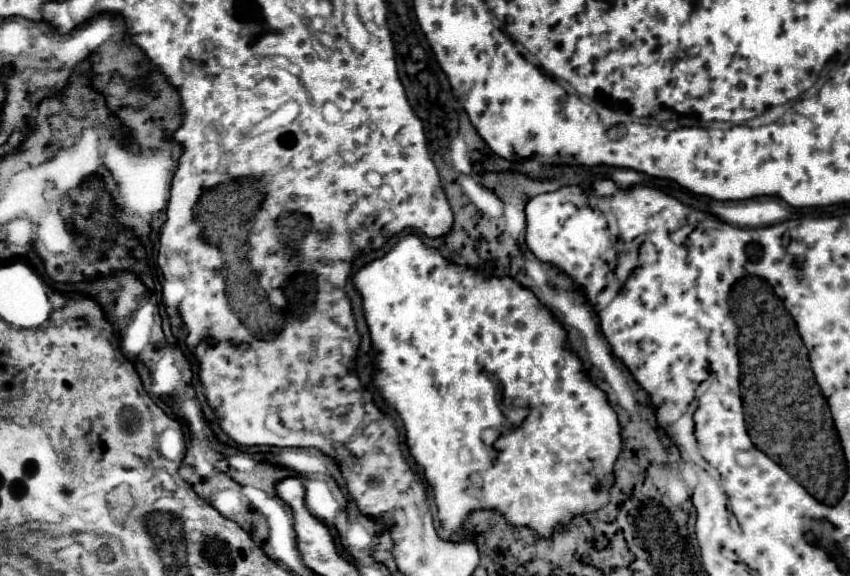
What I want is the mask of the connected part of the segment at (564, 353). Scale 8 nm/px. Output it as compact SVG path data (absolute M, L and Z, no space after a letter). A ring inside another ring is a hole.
M407 234L397 240L397 244L381 258L361 266L353 276L353 286L361 294L363 300L363 316L371 334L371 346L373 346L373 386L379 390L385 404L389 404L403 420L405 426L405 442L409 446L409 452L415 460L415 464L423 470L425 480L435 492L435 504L437 504L437 516L441 522L441 528L447 532L459 532L463 528L463 522L469 518L475 510L495 510L499 516L507 520L511 526L525 526L533 530L539 538L549 540L555 532L565 528L575 516L585 516L589 512L595 512L601 508L599 498L595 492L609 492L615 484L613 476L613 464L619 458L623 450L623 438L621 438L621 426L617 420L617 412L607 402L607 396L601 388L597 388L591 378L583 372L581 358L567 348L565 338L567 332L561 326L553 314L541 306L537 296L515 282L509 276L495 276L487 268L469 268L451 262L449 258L441 256L439 250L425 246L425 242L417 234ZM505 402L527 402L529 404L529 416L515 426L513 430L507 428L501 432L501 436L493 442L493 446L487 446L483 440L483 432L487 428L501 428L505 424Z

